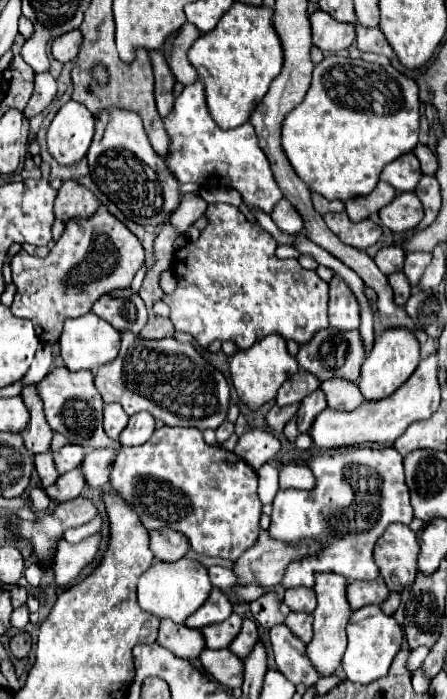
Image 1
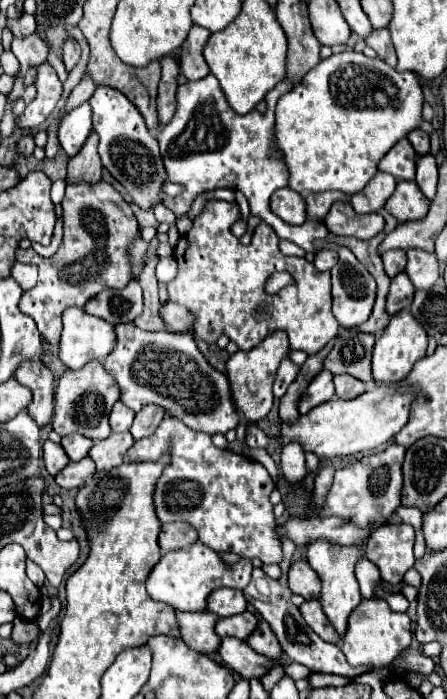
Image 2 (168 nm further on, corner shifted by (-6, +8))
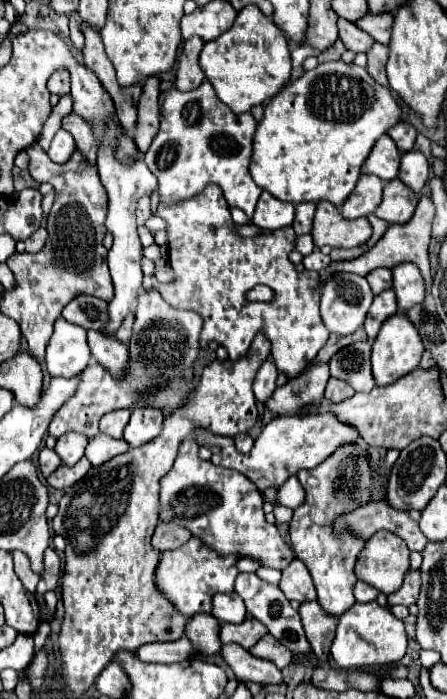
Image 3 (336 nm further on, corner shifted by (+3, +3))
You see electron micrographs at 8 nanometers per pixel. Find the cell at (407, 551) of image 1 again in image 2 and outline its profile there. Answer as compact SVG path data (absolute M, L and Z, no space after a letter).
M385 523L379 529L375 529L367 543L367 557L379 567L381 579L399 585L403 581L403 575L413 567L413 545L415 545L415 529L407 523Z

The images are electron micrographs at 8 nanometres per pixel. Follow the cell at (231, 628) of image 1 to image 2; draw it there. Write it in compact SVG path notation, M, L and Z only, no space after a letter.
M243 611L239 615L233 617L225 617L219 619L215 625L215 633L219 637L235 637L235 639L247 639L247 635L251 635L251 631L257 627L257 617L249 611Z

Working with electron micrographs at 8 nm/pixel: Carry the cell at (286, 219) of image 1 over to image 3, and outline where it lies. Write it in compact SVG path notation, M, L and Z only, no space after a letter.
M262 192L256 204L256 212L252 216L252 224L264 230L278 230L292 226L292 222L294 222L294 204L282 202L270 196L270 192Z

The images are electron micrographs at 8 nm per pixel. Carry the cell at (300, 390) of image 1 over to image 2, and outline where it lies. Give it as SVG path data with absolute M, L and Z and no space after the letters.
M289 357L281 361L281 365L279 365L279 369L277 369L275 383L273 383L273 393L275 393L275 397L283 397L283 395L285 395L287 387L299 377L299 371L301 371L301 367L295 365Z

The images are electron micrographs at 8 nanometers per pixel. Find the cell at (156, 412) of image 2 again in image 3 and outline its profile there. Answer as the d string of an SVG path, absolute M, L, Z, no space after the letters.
M134 408L128 426L124 428L124 440L130 446L142 446L154 440L162 432L164 414L158 408Z

